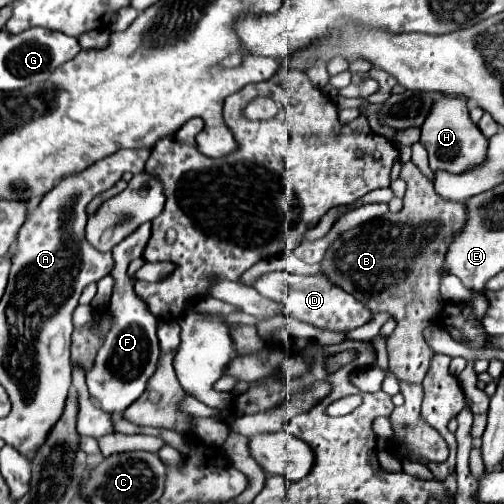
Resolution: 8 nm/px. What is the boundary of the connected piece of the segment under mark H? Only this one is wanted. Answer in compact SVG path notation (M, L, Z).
M439 95L433 101L431 111L421 125L421 145L429 153L429 167L433 171L445 169L453 173L465 171L465 167L473 167L473 163L479 163L487 151L487 139L471 121L467 99L461 95Z

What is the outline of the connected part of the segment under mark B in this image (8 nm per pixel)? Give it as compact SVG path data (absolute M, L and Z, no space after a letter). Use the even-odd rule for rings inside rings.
M413 161L401 163L401 175L407 183L407 193L403 199L403 209L399 213L387 213L379 219L373 219L369 223L363 223L351 231L345 231L337 243L327 251L323 259L323 273L337 283L341 289L349 291L357 301L361 301L371 311L387 311L395 317L397 327L387 337L387 351L389 351L389 373L393 373L399 381L405 383L421 383L425 377L425 371L429 369L429 363L433 359L433 349L427 345L423 331L437 321L441 315L441 293L439 283L441 277L449 275L445 271L445 257L453 243L453 237L463 231L467 221L467 207L465 203L447 201L441 195L435 193L433 183L419 171L419 167Z

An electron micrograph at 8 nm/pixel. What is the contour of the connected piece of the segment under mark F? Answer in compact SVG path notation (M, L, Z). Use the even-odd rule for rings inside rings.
M143 223L127 239L123 239L117 247L113 247L115 267L111 271L111 277L115 279L115 289L109 303L111 327L103 339L103 345L99 347L99 353L95 355L93 367L87 371L87 387L91 397L97 401L101 411L111 415L123 413L131 403L135 403L143 395L147 381L153 377L159 363L155 317L149 311L147 303L141 297L137 297L133 289L133 279L129 279L127 275L129 261L143 255L149 237L151 237L151 223Z

